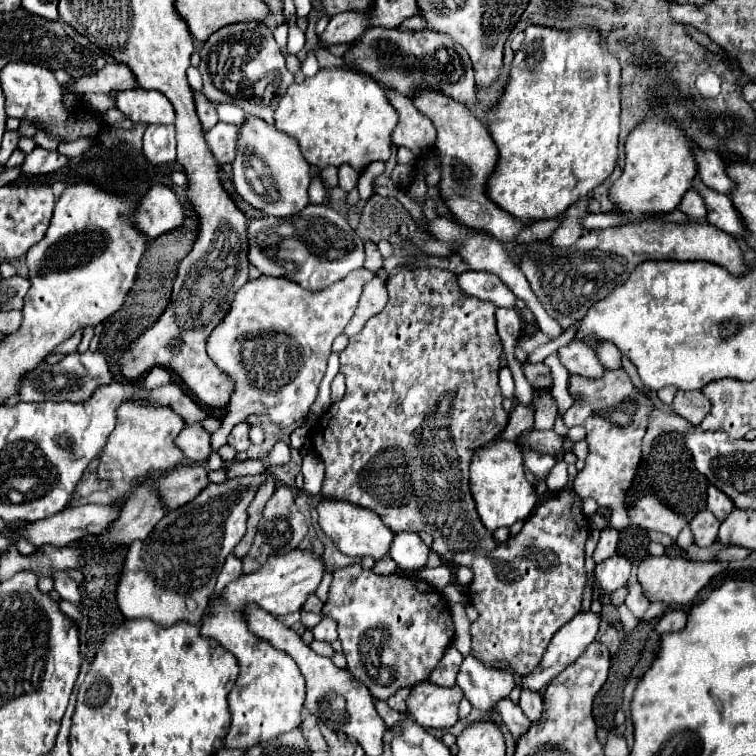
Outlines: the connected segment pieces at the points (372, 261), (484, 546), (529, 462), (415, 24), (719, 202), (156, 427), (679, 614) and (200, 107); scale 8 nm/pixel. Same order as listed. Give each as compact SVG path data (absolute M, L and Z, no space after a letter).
M372 241L366 243L366 261L364 261L364 267L368 271L374 271L374 273L382 267L382 255L380 255L376 243L372 243Z
M402 267L388 277L386 287L388 287L388 297L390 297L386 307L378 315L374 315L366 323L366 327L356 337L352 337L348 341L348 347L340 353L340 373L346 377L344 399L338 403L332 403L326 409L326 413L318 419L316 429L312 429L312 433L310 433L314 451L324 459L324 465L326 465L326 477L324 477L324 485L322 485L320 495L326 495L328 499L338 499L338 501L350 501L354 505L372 509L374 513L380 515L382 523L394 533L398 533L398 531L414 531L414 533L426 531L434 537L432 549L440 555L442 561L452 563L454 567L462 567L462 565L470 567L474 571L474 579L470 583L470 601L480 613L480 619L476 623L472 623L474 657L488 667L494 661L510 661L512 669L518 675L528 675L540 663L554 633L564 623L568 623L580 611L580 605L582 605L582 595L584 595L584 587L588 581L586 571L584 571L584 543L588 539L588 521L582 513L580 497L572 491L548 497L526 519L526 523L518 535L510 537L504 543L496 543L492 539L492 533L486 531L486 527L478 519L474 499L470 495L470 485L468 485L468 467L470 467L470 459L474 455L474 449L494 441L504 431L504 427L508 423L508 413L502 409L502 395L500 395L500 387L498 387L502 343L496 333L496 319L494 319L496 305L492 301L482 301L478 297L466 295L458 285L458 275L452 271L446 271L446 269L438 269L438 267L416 267L416 269Z
M522 451L522 455L524 455L526 469L536 477L534 491L538 495L544 495L548 491L548 487L546 487L546 475L556 465L556 459L552 455L540 455L536 451Z
M412 17L412 19L406 19L402 25L400 25L402 31L424 31L428 29L426 27L426 21L422 17Z
M694 177L692 181L692 189L698 191L706 203L706 209L708 209L708 223L714 223L716 227L720 227L722 231L734 235L734 237L742 237L744 233L744 223L740 219L740 215L736 213L732 201L728 195L722 195L710 187L706 187L700 177Z
M122 403L116 409L116 429L100 453L98 479L110 479L110 465L118 465L124 481L134 481L152 475L152 471L166 473L182 459L182 451L174 447L174 437L182 431L184 421L170 407L148 407L146 403Z
M676 609L676 611L670 611L666 613L658 623L656 623L656 629L660 633L672 633L672 631L682 631L686 627L686 621L688 621L688 615L686 611L682 609Z
M198 91L194 93L194 99L196 99L196 113L198 113L200 121L202 121L202 127L204 127L204 131L210 131L218 123L216 107L214 107L214 103L210 103L206 99L206 95L202 95Z

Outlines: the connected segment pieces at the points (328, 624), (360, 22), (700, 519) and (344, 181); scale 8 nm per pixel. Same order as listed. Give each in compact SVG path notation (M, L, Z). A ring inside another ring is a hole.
M322 617L320 623L312 629L314 639L318 639L318 641L326 641L326 643L334 643L334 641L338 639L336 627L338 627L338 625L334 623L334 619L330 619L330 617Z
M358 11L338 13L330 19L326 31L318 37L318 45L322 49L326 49L326 47L336 45L336 43L354 41L366 31L366 27L368 27L368 21L366 21L364 13L358 13Z
M700 511L690 521L694 543L698 547L710 547L718 537L718 527L720 527L720 521L710 511Z
M342 165L338 169L338 187L342 187L342 189L354 189L358 185L358 177L360 177L358 171L354 171L352 167Z

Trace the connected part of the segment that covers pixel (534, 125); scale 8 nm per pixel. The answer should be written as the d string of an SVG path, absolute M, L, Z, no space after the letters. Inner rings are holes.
M528 25L524 33L526 33L526 39L522 41L522 47L514 55L504 93L498 99L498 103L488 111L488 133L498 147L498 163L494 167L494 173L486 181L486 185L488 185L490 201L494 201L500 209L504 209L506 213L510 213L512 217L516 217L520 221L540 221L540 219L552 219L552 217L564 215L564 211L568 207L572 207L576 201L588 197L592 193L592 189L598 187L614 171L616 159L618 159L618 125L620 125L620 119L618 119L618 115L620 115L620 89L618 89L620 65L618 65L618 59L614 59L614 55L610 55L606 51L606 47L600 45L600 35L596 31L590 31L590 29L558 31L558 29L550 29L550 27Z

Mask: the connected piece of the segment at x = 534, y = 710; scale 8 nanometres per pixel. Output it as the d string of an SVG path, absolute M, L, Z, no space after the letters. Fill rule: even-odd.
M522 691L520 695L520 709L524 711L524 715L532 721L538 723L542 719L542 711L544 711L544 703L540 693L532 693L532 691Z

